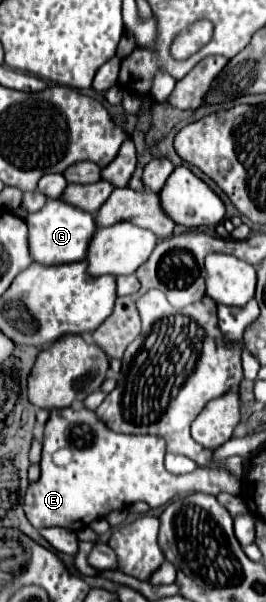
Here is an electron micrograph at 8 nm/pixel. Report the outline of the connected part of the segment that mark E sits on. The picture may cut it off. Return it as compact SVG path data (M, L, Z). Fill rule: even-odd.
M85 407L53 409L45 425L41 477L27 489L25 515L37 529L65 527L69 531L83 531L91 521L103 519L111 511L121 511L135 501L145 501L149 507L161 507L177 495L195 491L209 495L239 495L241 491L241 479L227 475L223 467L201 467L187 475L173 475L163 467L163 457L165 441L157 435L115 433ZM59 447L69 447L73 451L73 461L65 467L53 463L53 453Z

